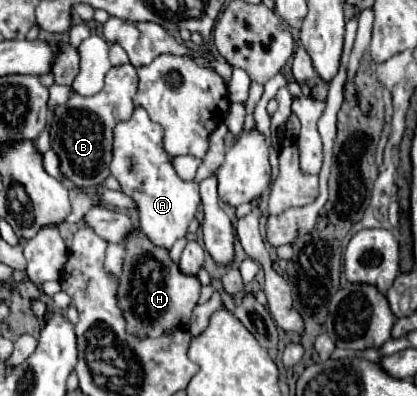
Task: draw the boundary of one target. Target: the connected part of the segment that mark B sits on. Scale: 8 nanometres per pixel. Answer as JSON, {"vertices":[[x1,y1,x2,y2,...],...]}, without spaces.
{"vertices":[[124,64,112,68,104,78,104,88,94,96,70,94,68,102,56,106,50,114,50,142,52,150,58,154,62,176,76,186,78,190,96,190,104,186,110,176,110,158,112,158,112,136,114,126,134,112,134,94,138,88,136,68]]}

